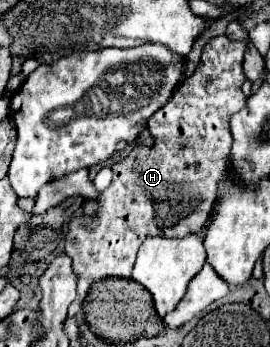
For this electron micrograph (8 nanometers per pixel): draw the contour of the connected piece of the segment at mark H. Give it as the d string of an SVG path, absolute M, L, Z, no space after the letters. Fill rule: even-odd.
M226 35L210 39L204 45L202 61L196 67L196 71L184 79L184 83L176 89L174 97L164 105L164 109L160 109L158 113L154 113L154 117L150 117L148 123L150 123L150 133L154 137L154 145L152 147L134 145L134 149L124 161L112 165L114 181L100 195L98 219L90 221L84 215L72 219L66 235L66 255L72 259L72 267L80 275L80 279L78 279L78 295L68 307L68 317L74 317L80 311L92 283L104 277L124 277L124 279L130 277L138 249L146 237L152 235L186 237L190 233L202 233L212 203L216 199L218 179L222 177L226 159L230 155L232 137L230 137L228 119L246 103L246 97L242 93L242 83L246 81L242 71L244 51L246 51L246 41L232 41ZM182 185L192 189L192 197L174 197L174 191L180 189Z

